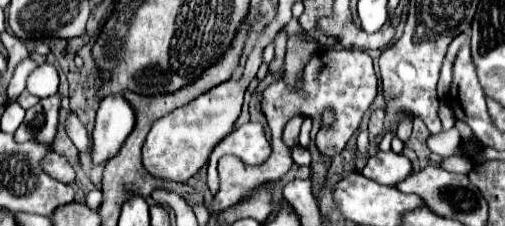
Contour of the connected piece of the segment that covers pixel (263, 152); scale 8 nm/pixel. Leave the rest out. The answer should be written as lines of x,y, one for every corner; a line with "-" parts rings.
245,123
245,125
241,125
239,129
231,131
213,149
213,153
209,157
209,171
207,171
207,185
209,185
213,195
217,193
217,187
219,187
217,161
225,153
239,153
239,157
247,165
261,165
271,153
271,145
269,145
267,137
265,137
265,131
263,131
261,123

